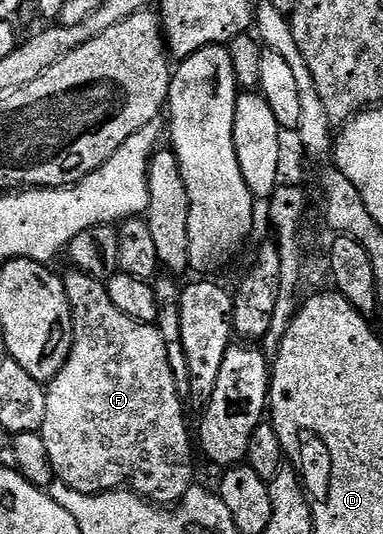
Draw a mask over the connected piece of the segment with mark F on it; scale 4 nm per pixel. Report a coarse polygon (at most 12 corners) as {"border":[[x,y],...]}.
{"border":[[63,280],[40,432],[75,491],[172,507],[195,437],[163,335]]}

